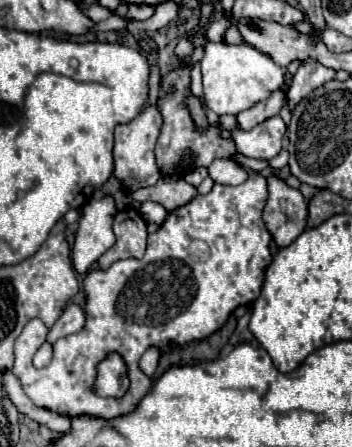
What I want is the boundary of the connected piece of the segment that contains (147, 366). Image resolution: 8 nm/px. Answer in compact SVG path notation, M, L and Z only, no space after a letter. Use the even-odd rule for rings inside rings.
M148 348L140 360L140 370L150 378L158 366L158 358L160 358L160 352L158 348Z

